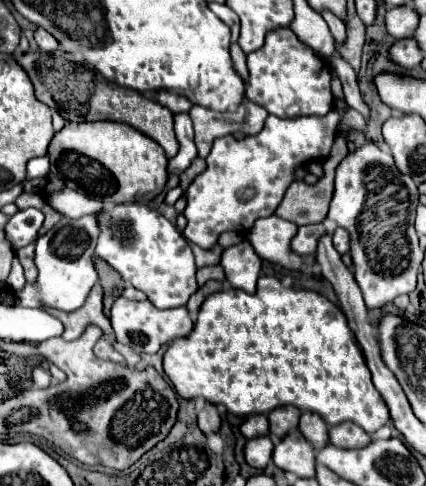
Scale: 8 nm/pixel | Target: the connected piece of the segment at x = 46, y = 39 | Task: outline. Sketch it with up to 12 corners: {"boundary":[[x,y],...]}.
{"boundary":[[43,28],[35,30],[35,42],[43,52],[55,52],[57,40]]}

